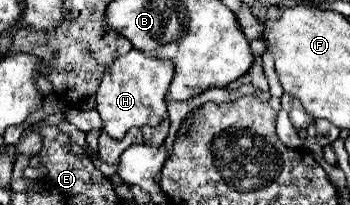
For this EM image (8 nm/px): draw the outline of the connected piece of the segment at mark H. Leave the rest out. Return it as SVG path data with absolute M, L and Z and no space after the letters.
M132 48L128 54L116 58L116 62L104 74L96 92L96 110L104 122L104 132L116 140L138 126L158 126L168 118L164 96L174 76L174 64L170 60L150 58L144 52Z

